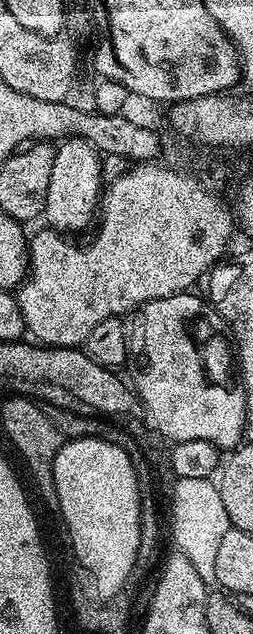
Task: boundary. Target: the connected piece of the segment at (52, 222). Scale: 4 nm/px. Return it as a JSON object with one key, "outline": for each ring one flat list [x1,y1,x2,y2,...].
{"outline":[[82,136,68,137,56,145,55,166,51,166,51,183,47,185,47,202,43,220,50,229,62,234,72,234,89,223,94,223,99,201,103,196,101,178,102,153,91,146]]}

